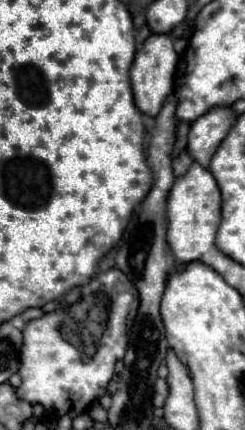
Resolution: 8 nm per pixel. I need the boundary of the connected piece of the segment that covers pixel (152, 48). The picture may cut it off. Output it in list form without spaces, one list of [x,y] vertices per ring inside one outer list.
[[[151,33],[143,47],[137,51],[137,57],[131,67],[131,87],[135,95],[135,105],[145,115],[157,115],[163,107],[165,99],[173,93],[173,73],[177,67],[177,51],[173,47],[171,35]]]

